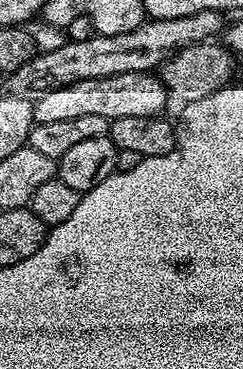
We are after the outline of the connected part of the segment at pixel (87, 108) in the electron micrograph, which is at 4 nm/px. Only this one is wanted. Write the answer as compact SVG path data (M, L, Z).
M124 71L105 75L101 79L85 79L71 85L45 91L32 104L35 122L64 121L82 115L101 115L109 121L130 115L154 115L163 112L164 102L170 99L170 92L164 86L159 74L148 71Z

